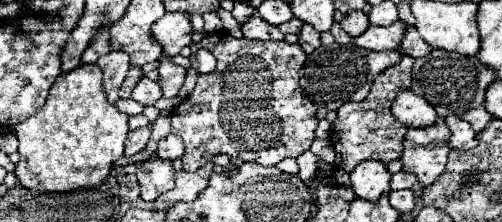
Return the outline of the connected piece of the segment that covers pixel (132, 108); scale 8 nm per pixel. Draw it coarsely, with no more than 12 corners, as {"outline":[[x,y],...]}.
{"outline":[[132,98],[118,100],[116,108],[128,116],[140,114],[144,106],[140,106]]}

